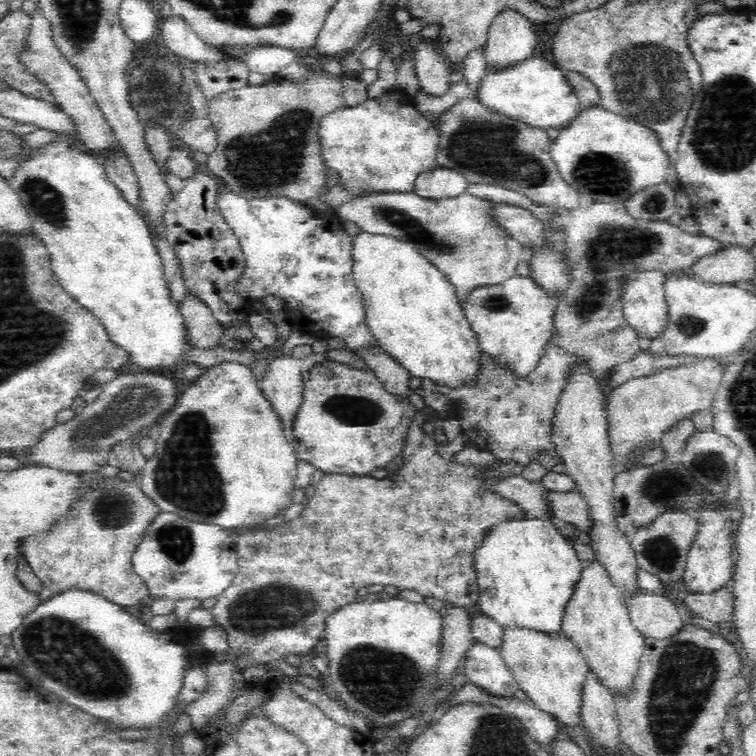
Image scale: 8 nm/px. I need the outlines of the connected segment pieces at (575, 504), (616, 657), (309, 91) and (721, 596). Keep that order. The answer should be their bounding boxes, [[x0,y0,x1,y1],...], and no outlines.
[[551,490,591,533],[561,560,645,701],[201,70,343,206],[684,588,733,624]]

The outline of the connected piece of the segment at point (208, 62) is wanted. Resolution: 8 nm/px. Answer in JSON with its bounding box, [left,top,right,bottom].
[158,14,232,67]

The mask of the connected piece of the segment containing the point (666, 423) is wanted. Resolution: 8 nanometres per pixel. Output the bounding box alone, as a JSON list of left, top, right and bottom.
[606,359,722,461]

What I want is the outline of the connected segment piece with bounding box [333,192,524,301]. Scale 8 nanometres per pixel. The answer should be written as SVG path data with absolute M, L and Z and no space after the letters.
M413 192L406 194L368 194L365 193L364 196L358 199L347 200L344 204L339 207L334 208L334 212L340 220L350 221L358 225L364 232L371 235L382 235L391 236L395 239L400 239L402 242L412 245L420 254L424 255L440 272L446 275L446 278L452 283L452 286L456 289L458 298L462 301L466 298L466 294L470 292L474 286L480 284L498 284L499 281L506 280L507 277L514 276L516 273L516 266L520 262L520 256L524 252L522 245L513 236L509 235L509 232L501 225L500 221L496 219L496 206L494 201L488 200L486 198L481 198L478 196L470 195L469 193L458 194L458 196L453 196L450 198L434 200L425 199Z

